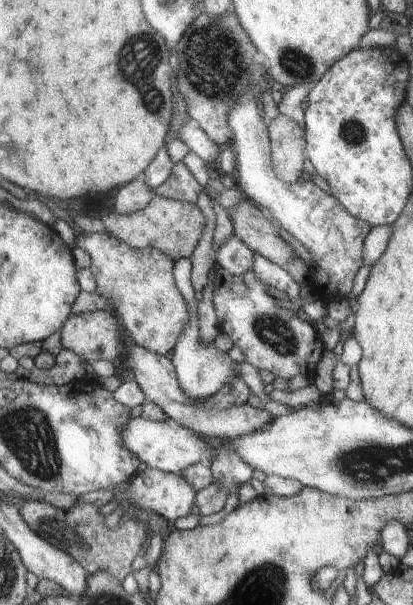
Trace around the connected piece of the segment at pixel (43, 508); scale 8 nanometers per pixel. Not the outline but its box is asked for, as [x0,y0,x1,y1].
[20,500,145,581]

